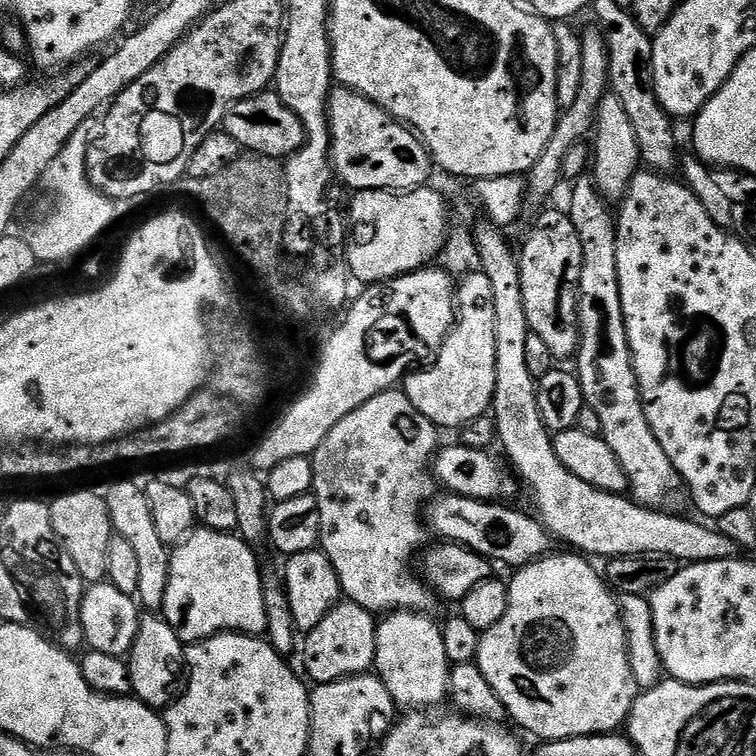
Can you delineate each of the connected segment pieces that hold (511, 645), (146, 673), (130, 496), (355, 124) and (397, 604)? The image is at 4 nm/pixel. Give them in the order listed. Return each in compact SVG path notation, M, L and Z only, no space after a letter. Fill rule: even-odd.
M549 554L542 560L535 560L533 564L519 569L516 576L508 584L508 609L502 614L502 622L498 622L480 638L480 649L475 658L475 663L482 670L486 682L494 686L494 694L502 702L507 719L517 724L517 729L525 728L532 736L537 736L537 741L551 742L554 740L569 740L575 736L599 736L612 734L616 728L625 723L634 706L638 695L638 689L634 682L634 674L630 670L628 661L628 643L626 642L626 630L622 626L620 617L620 605L611 588L608 587L605 577L599 571L591 568L589 561L580 554L568 554L572 556L556 556Z
M141 615L140 629L126 659L132 684L131 695L137 700L151 708L163 710L176 699L182 688L182 673L186 668L186 645L163 615Z
M120 480L109 492L106 492L106 499L113 533L126 538L126 542L130 542L130 546L135 551L136 561L139 563L138 590L136 591L139 603L148 610L163 609L166 586L170 582L172 552L170 546L162 542L162 537L154 526L154 518L150 515L150 502L146 502L143 487L139 483L136 485L132 480Z
M333 87L332 94L328 97L328 121L332 127L332 167L340 177L340 183L349 189L411 190L423 188L429 183L428 175L434 172L434 165L427 146L408 125L395 120L386 109L378 107L373 100L367 100L352 88Z
M389 390L380 392L374 398L370 398L370 402L358 406L358 410L354 410L354 414L346 414L346 418L342 418L342 422L338 422L338 426L334 426L334 430L330 430L330 434L326 434L326 438L322 438L322 446L318 446L318 450L312 453L310 457L312 469L314 470L314 482L312 483L311 495L316 497L316 501L318 502L318 514L320 515L319 547L326 554L326 558L330 558L334 570L338 570L338 582L340 583L341 593L343 593L351 603L362 606L370 613L391 614L394 612L422 612L428 614L433 611L431 608L434 607L435 604L438 604L436 593L433 592L414 571L414 561L426 544L426 541L424 541L426 524L422 519L422 513L425 511L429 501L433 499L434 493L437 491L435 488L438 488L437 481L434 479L433 469L430 467L438 451L436 435L438 435L436 425L431 424L430 421L414 407L410 402L410 398L405 396L403 391Z

